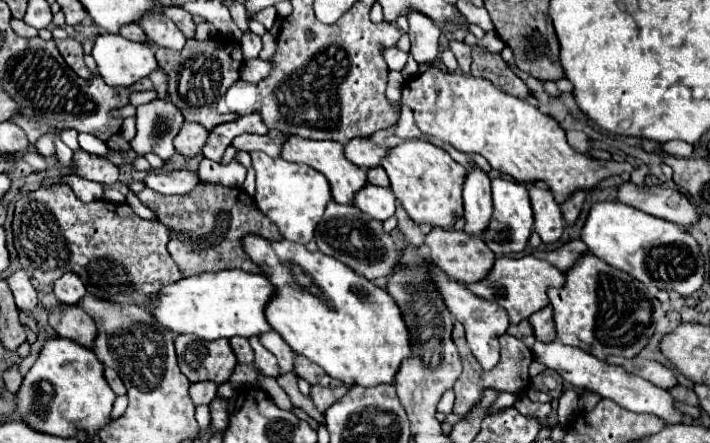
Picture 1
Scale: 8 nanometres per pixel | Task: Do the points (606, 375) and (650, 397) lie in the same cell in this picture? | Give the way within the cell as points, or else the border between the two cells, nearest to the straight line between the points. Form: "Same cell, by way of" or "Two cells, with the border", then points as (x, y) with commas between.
Same cell, by way of (629, 385)

